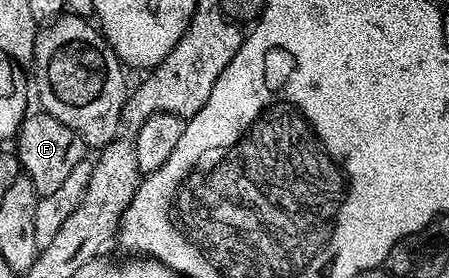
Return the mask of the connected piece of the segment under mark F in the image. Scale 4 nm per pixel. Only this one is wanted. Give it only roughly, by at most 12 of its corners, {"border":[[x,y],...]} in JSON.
{"border":[[42,109],[19,126],[22,174],[42,197],[88,154],[82,137]]}

